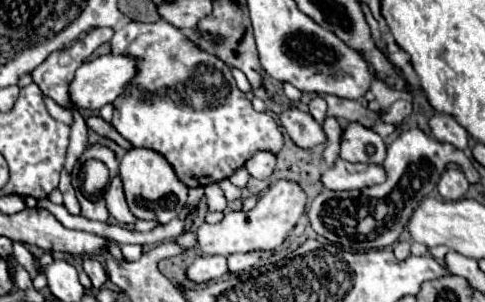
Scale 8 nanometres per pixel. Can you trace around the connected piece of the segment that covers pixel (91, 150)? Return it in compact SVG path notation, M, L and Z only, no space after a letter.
M92 144L92 146L88 146L82 158L98 158L98 160L102 160L102 162L108 166L110 174L118 174L118 158L116 158L116 154L114 154L108 146L104 146L104 144Z

